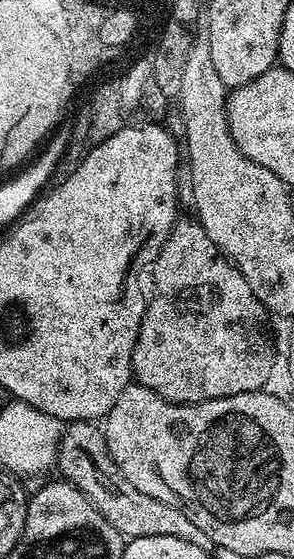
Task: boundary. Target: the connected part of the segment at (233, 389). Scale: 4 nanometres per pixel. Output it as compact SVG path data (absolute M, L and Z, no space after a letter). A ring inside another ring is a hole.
M179 218L171 229L170 235L164 241L153 264L154 270L154 295L149 296L146 304L146 312L140 325L140 333L136 337L136 345L132 353L132 375L137 382L152 389L160 397L164 397L170 403L202 403L205 399L219 399L220 397L232 397L236 393L248 393L249 391L261 391L267 386L270 379L270 370L274 367L274 347L270 344L270 327L266 324L268 312L262 306L261 301L249 287L248 281L241 275L240 269L227 258L225 252L213 243L211 237L202 228L197 218Z

